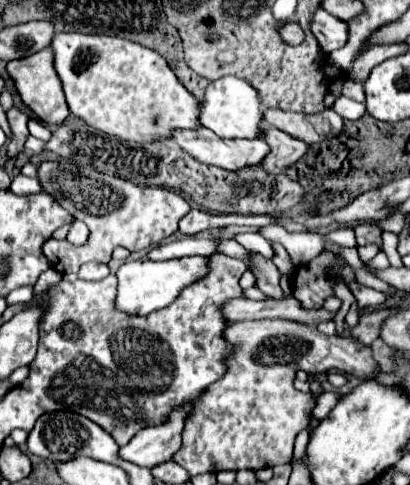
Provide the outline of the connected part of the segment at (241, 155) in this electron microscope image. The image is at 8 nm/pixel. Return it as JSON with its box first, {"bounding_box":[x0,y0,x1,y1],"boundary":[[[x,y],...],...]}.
{"bounding_box":[170,127,268,171],"boundary":[[[204,127],[194,131],[172,131],[170,139],[196,161],[230,171],[258,165],[268,153],[268,145],[262,139],[222,139]]]}

